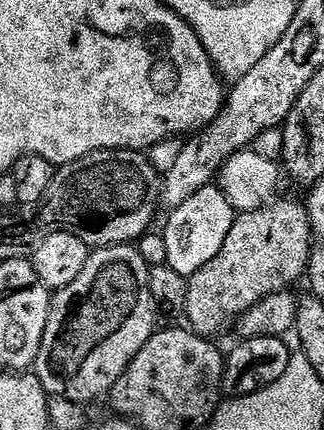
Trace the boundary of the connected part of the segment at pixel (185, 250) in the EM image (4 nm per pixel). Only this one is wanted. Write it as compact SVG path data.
M207 187L198 191L192 199L173 208L168 213L168 226L164 229L163 260L178 275L193 277L218 251L222 251L222 243L226 243L226 235L230 235L230 227L234 220L232 204L218 187Z

